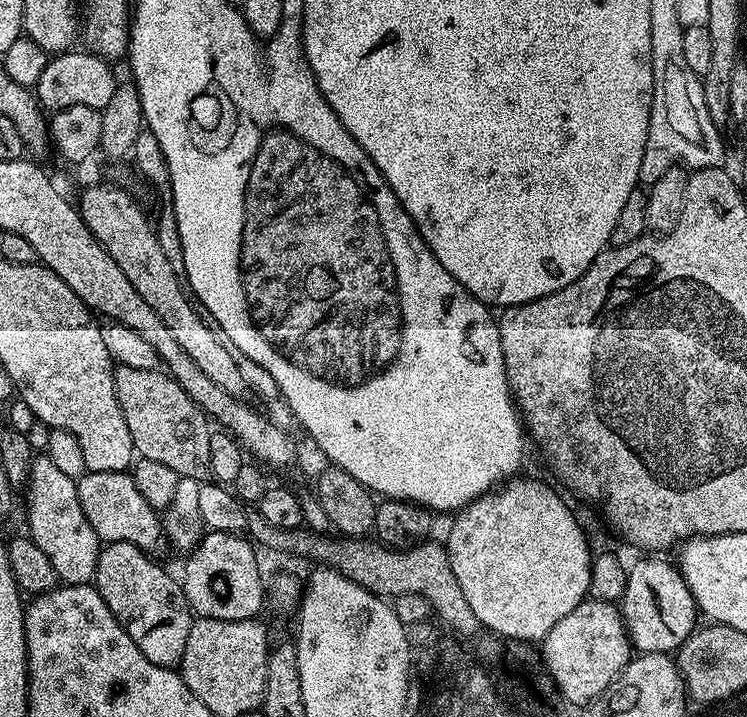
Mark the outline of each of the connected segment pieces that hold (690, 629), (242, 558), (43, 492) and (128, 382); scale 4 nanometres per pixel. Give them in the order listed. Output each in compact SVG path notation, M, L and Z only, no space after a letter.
M640 560L636 565L628 568L628 581L624 596L618 601L621 616L624 617L624 629L628 632L628 639L637 653L662 652L665 654L675 653L684 645L686 638L690 638L698 628L696 616L698 609L694 594L684 581L684 575L672 563L667 564L664 560Z
M205 531L184 564L184 597L197 617L205 620L255 620L264 604L264 579L252 540L234 532Z
M40 454L32 461L32 473L28 476L28 528L27 535L46 553L46 558L56 571L57 581L64 584L87 584L95 577L102 542L98 534L86 522L82 514L82 502L78 502L76 480L62 474L48 455Z
M120 365L115 369L115 394L130 429L133 451L143 460L165 463L181 479L203 481L209 477L213 431L207 413L163 369L136 370Z

